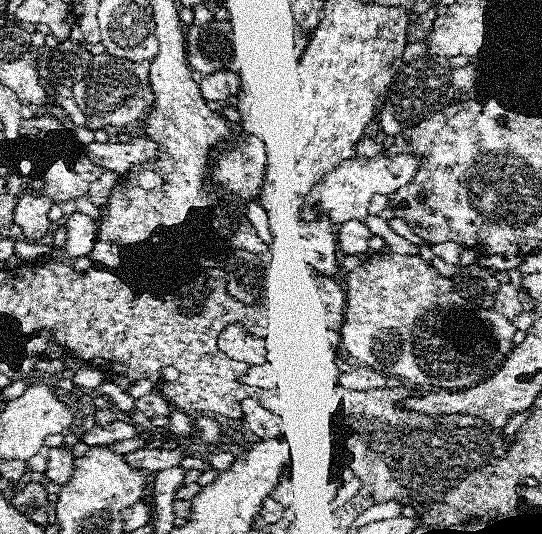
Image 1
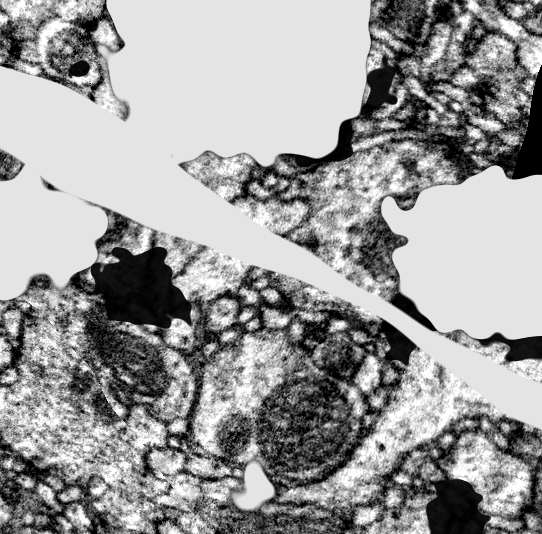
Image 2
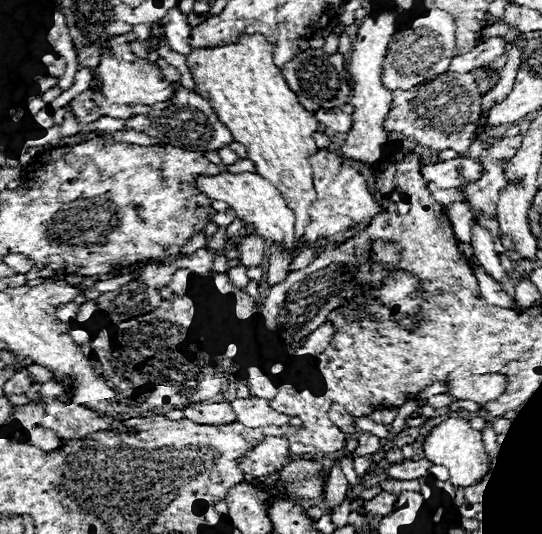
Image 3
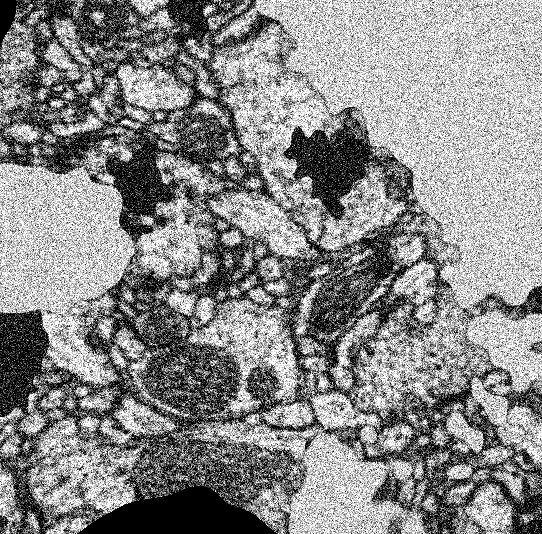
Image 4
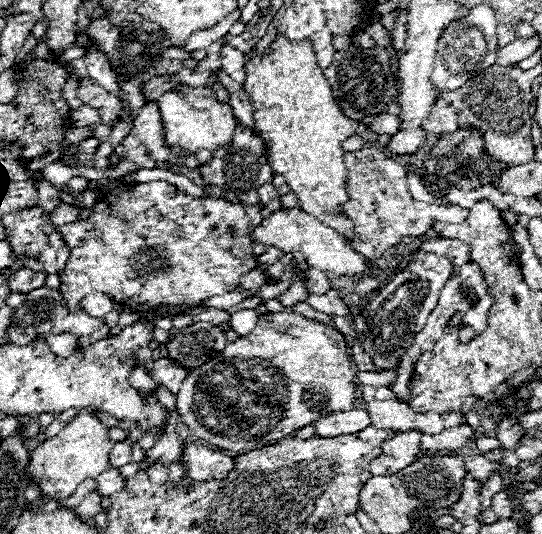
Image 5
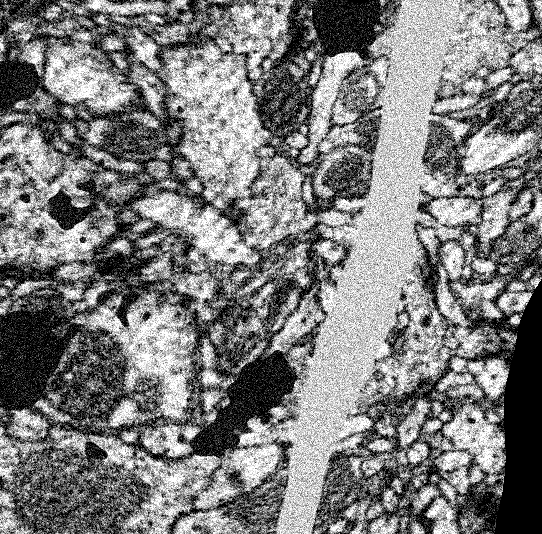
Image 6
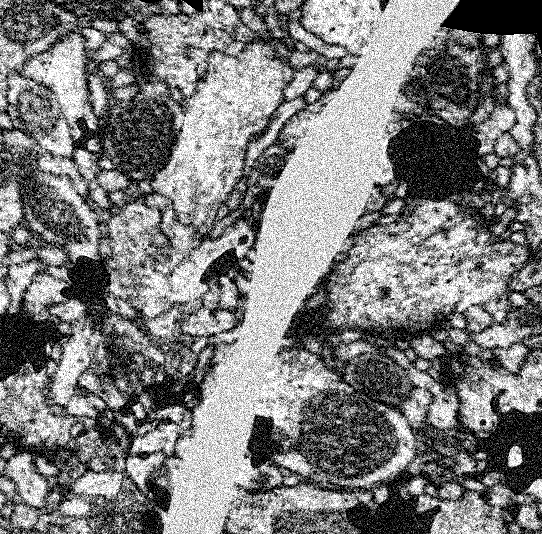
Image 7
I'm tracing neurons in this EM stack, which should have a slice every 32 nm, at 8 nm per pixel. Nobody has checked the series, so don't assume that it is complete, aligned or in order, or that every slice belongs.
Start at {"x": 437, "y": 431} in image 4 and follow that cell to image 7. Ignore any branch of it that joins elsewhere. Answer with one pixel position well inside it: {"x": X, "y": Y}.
{"x": 32, "y": 487}

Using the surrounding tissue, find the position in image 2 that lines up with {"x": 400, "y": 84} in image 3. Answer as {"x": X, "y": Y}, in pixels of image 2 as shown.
{"x": 84, "y": 83}

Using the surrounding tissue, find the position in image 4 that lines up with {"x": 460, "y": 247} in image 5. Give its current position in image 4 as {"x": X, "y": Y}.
{"x": 422, "y": 239}

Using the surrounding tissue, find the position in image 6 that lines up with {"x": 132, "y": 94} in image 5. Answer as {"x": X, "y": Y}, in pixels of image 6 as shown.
{"x": 18, "y": 32}

